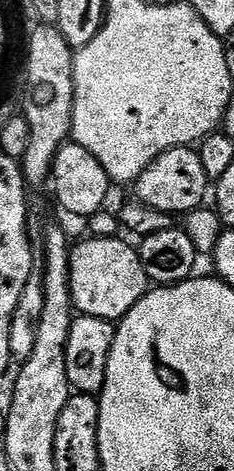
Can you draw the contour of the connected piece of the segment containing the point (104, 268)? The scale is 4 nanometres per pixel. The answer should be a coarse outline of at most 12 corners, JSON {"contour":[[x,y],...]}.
{"contour":[[119,236],[71,246],[72,308],[118,323],[148,292]]}

